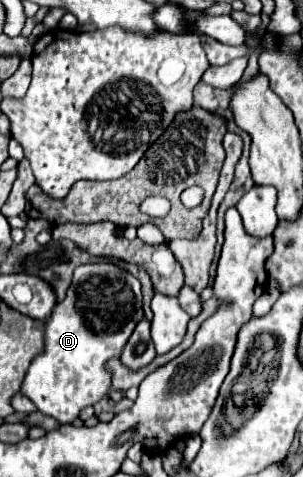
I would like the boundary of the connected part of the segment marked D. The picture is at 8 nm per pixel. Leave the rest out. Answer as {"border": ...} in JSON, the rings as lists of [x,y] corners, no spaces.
{"border":[[[96,263],[96,265],[78,267],[74,271],[74,279],[66,293],[66,299],[58,303],[52,315],[46,319],[44,351],[32,359],[26,371],[26,377],[22,381],[20,393],[26,395],[38,407],[38,411],[54,417],[60,423],[72,423],[84,407],[98,403],[110,391],[112,373],[108,371],[106,363],[122,355],[124,345],[128,343],[134,327],[138,325],[142,317],[144,313],[142,313],[140,283],[128,271],[122,271],[120,267],[112,263]]]}

